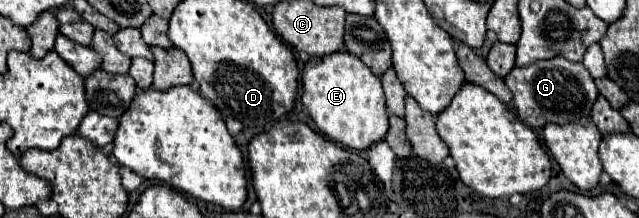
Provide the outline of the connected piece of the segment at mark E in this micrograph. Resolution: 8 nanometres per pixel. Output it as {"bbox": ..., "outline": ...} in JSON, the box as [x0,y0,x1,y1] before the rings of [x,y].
{"bbox":[303,51,389,151],"outline":[[[349,51],[325,55],[321,59],[311,57],[303,69],[303,105],[309,109],[317,129],[353,151],[365,151],[383,141],[389,131],[389,113],[385,107],[385,95],[381,79],[369,71]]]}

